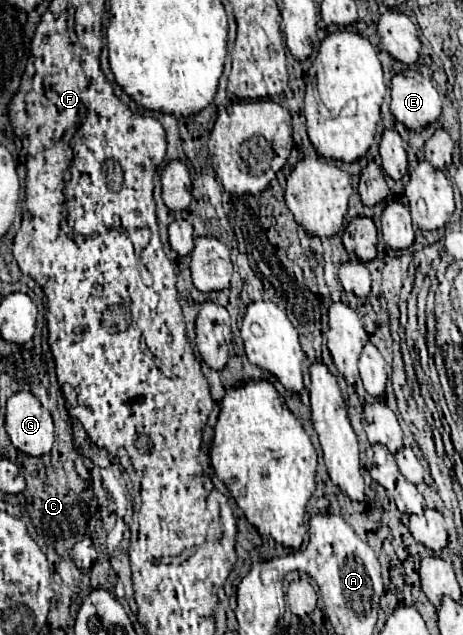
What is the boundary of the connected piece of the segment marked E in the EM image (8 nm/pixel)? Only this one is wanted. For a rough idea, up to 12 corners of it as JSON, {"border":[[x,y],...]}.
{"border":[[419,71],[393,77],[391,113],[407,129],[441,115],[441,97]]}

